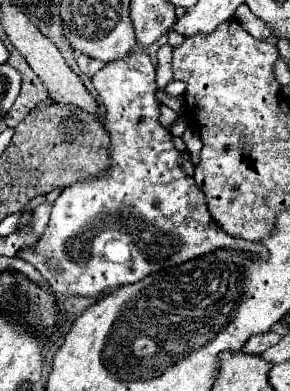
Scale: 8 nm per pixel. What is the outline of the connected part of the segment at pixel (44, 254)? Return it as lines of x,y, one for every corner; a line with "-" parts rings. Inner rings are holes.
131,51
125,59
115,59
113,63
97,71
91,81
107,109
105,129
111,139
109,175
105,175
103,179
97,177
73,183
71,187
63,189
53,203
49,223
39,241
17,251
17,257
31,263
59,295
81,297
97,297
121,285
137,283
151,273
187,263
189,259
213,253
215,249
239,249
249,253
249,257
253,259
265,261
267,251
259,241
235,239
221,231
219,223
215,223
215,219
209,215
203,191
195,185
193,177
183,171
183,161
179,151
173,147
171,133
159,123
161,103
155,97
155,67
147,51

